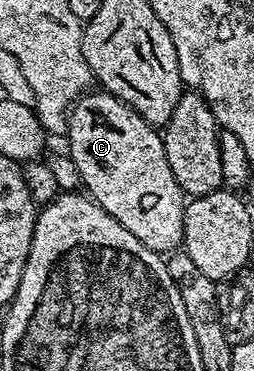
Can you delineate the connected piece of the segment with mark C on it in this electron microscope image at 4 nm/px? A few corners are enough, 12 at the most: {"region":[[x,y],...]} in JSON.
{"region":[[103,89],[68,119],[83,190],[146,249],[183,244],[164,137]]}

